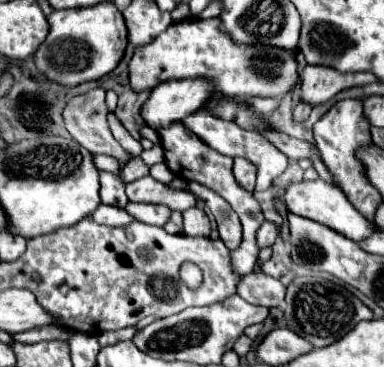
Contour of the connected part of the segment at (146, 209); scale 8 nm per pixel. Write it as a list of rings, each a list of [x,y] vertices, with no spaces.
[[[129,203],[125,207],[129,215],[133,215],[137,221],[149,223],[149,225],[159,225],[163,227],[169,221],[171,209],[165,205],[153,205],[153,203]]]

